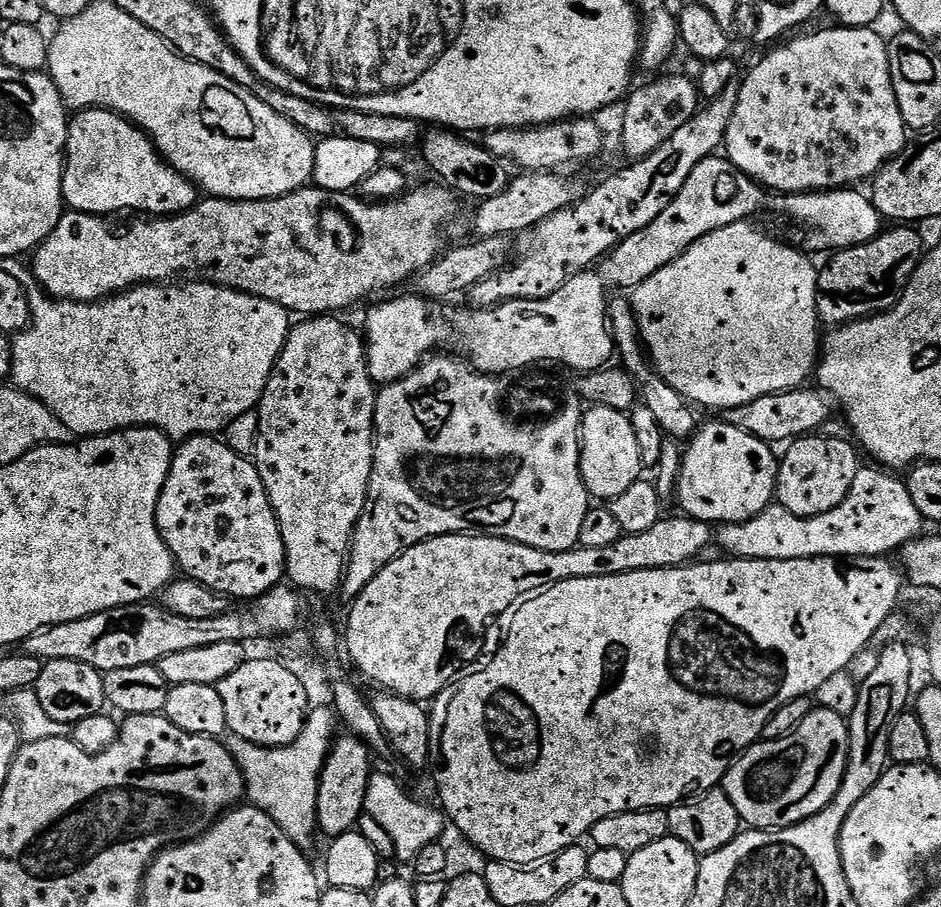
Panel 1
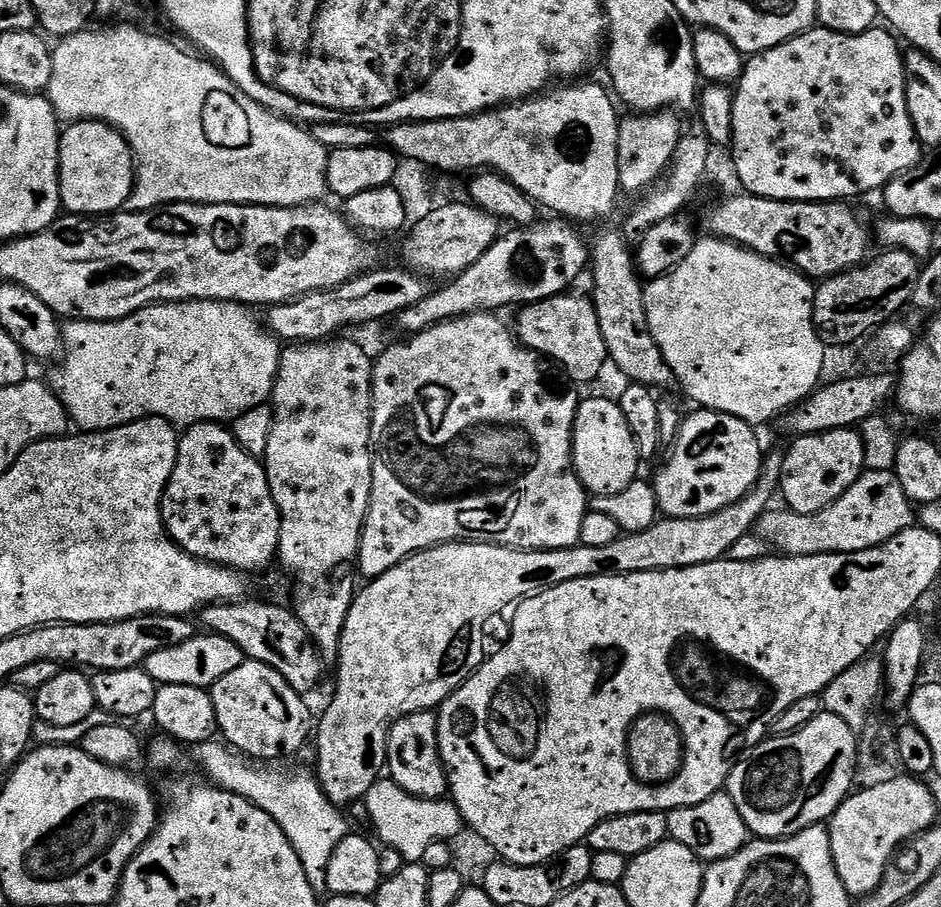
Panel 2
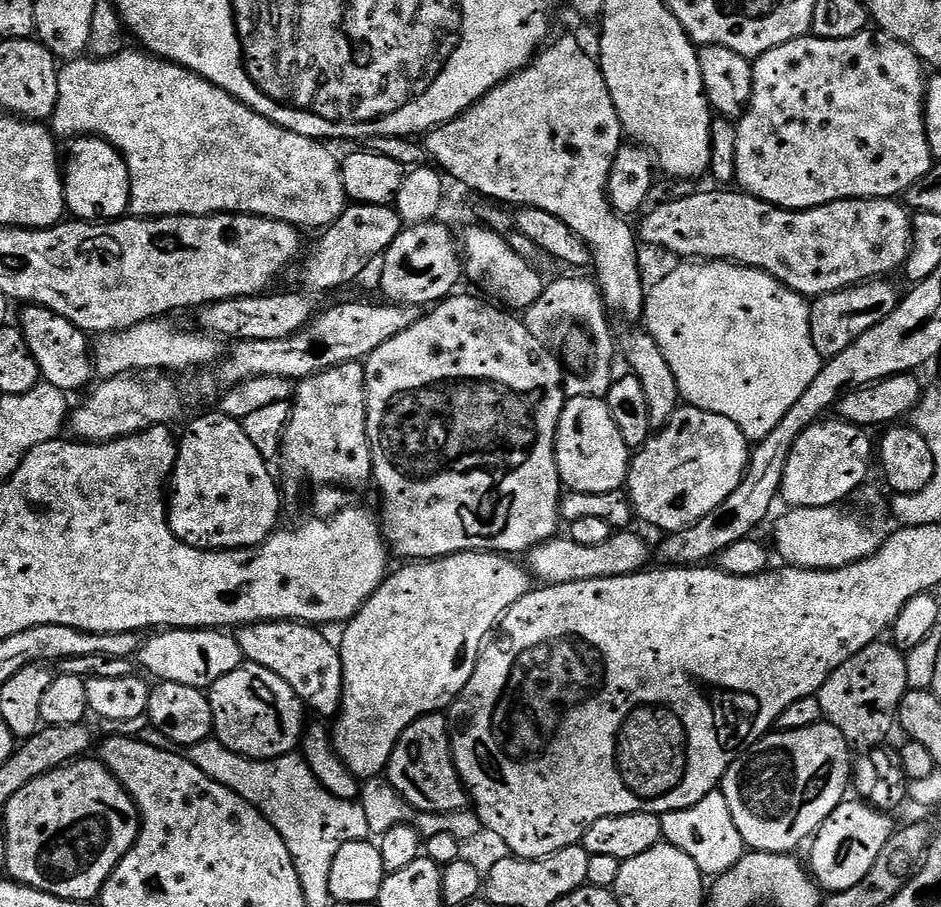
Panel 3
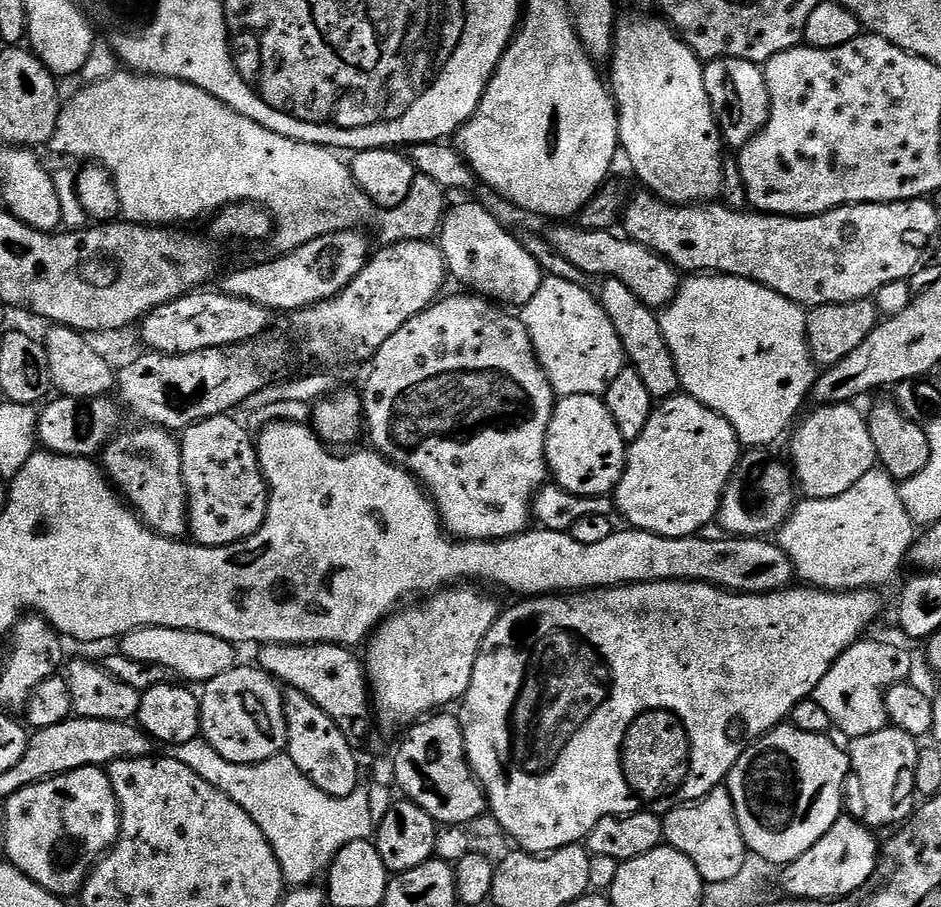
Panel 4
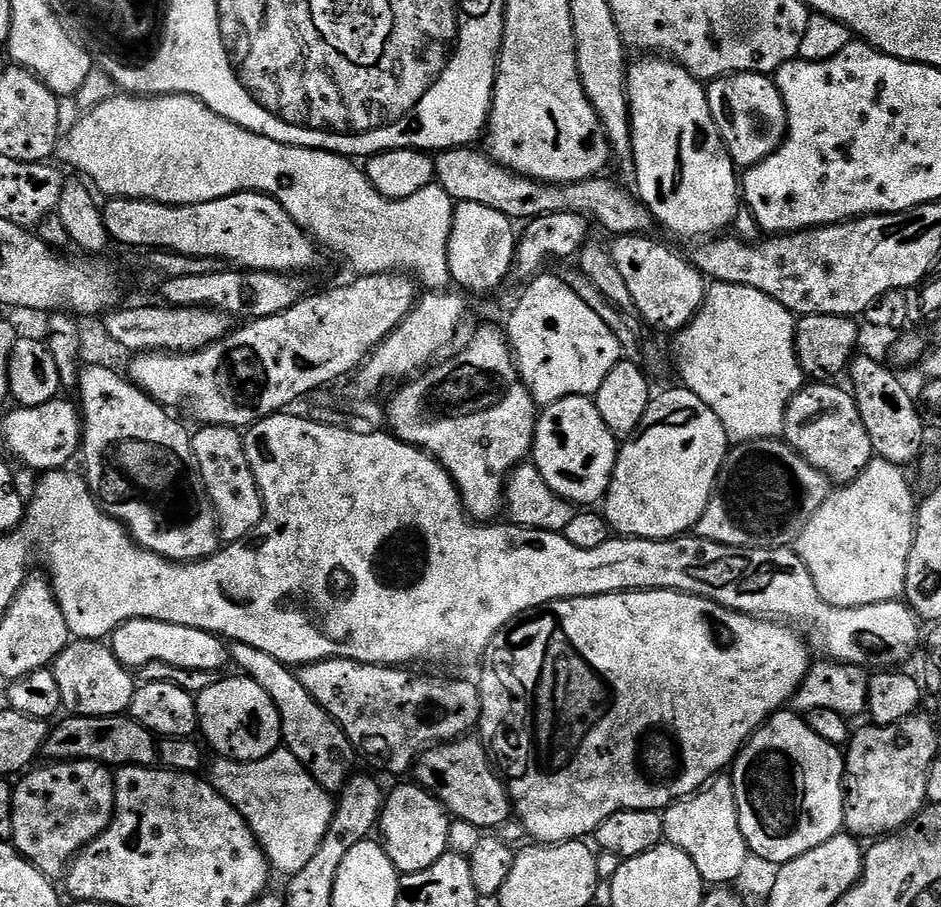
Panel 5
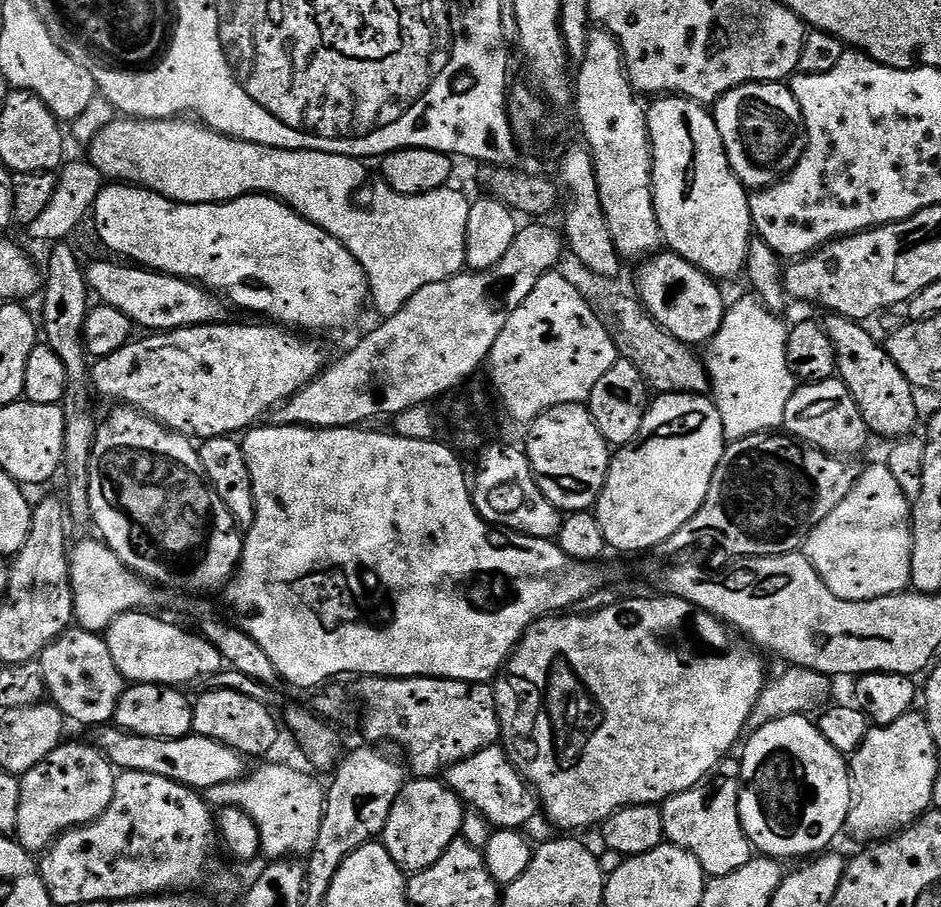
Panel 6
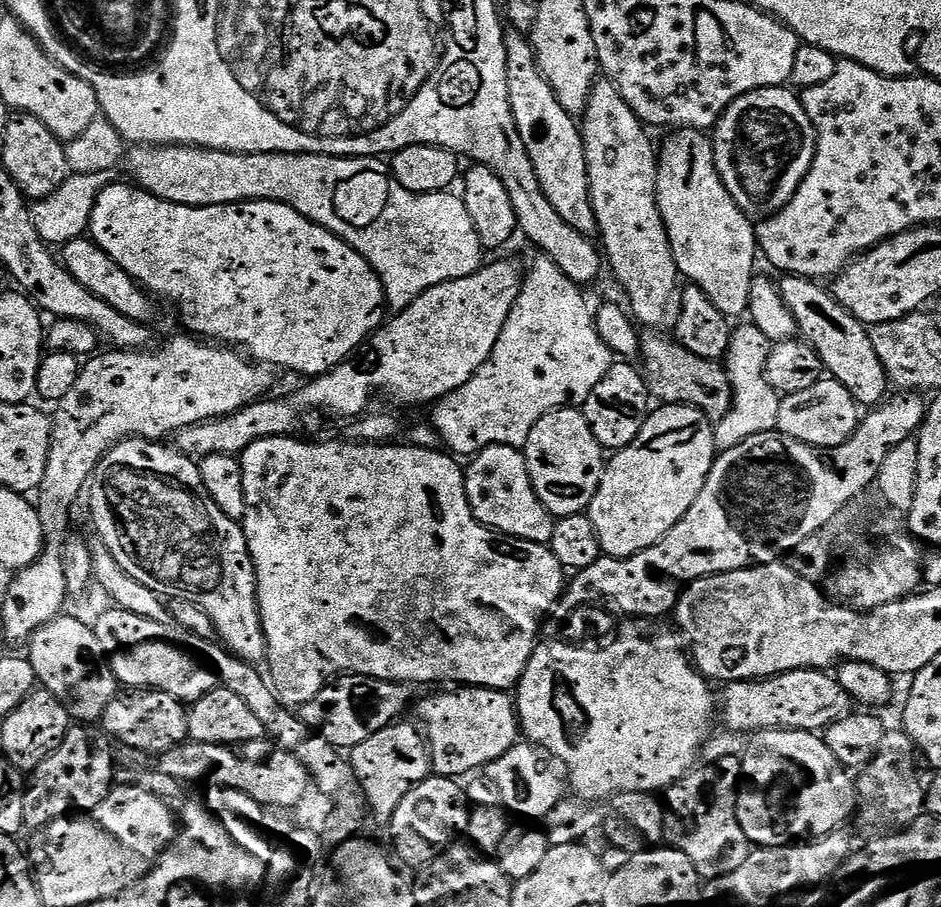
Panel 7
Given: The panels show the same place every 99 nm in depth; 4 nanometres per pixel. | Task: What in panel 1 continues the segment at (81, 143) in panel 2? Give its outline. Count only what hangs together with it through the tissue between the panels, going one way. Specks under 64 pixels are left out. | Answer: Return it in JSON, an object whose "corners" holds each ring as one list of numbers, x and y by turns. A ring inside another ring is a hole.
{"corners":[[85,108,71,117,68,125,68,147,64,166,64,202,69,209,94,216,107,216,133,208,133,213,174,216,193,208,198,202,198,188,193,181,173,168,159,152,152,139,130,120,106,108]]}

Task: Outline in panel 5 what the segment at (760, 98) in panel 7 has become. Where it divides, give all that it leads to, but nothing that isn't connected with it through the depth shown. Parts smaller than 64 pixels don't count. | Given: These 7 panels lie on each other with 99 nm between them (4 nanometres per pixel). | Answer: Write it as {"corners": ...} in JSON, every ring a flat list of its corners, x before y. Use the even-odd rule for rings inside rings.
{"corners":[[736,72,707,85,710,114,737,169,747,170,772,156,788,134,788,115,775,79,763,72]]}

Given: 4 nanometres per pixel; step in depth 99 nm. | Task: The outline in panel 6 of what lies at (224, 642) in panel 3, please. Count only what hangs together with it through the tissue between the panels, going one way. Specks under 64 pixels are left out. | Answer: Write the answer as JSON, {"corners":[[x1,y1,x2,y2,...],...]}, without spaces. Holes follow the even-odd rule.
{"corners":[[137,610,122,614,106,630,110,646,110,658,122,673,125,681,132,684,163,684,185,686,195,680,218,674,225,662,213,644,195,631,187,632,179,623,167,624,159,615,151,616,148,610]]}

